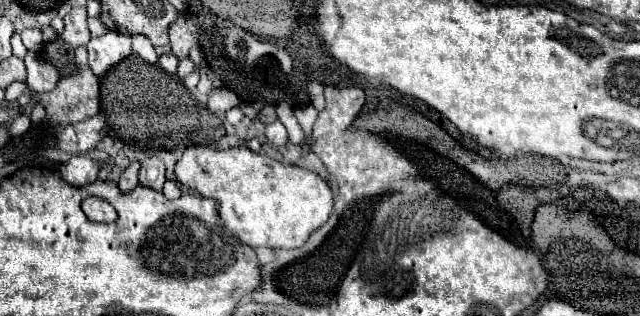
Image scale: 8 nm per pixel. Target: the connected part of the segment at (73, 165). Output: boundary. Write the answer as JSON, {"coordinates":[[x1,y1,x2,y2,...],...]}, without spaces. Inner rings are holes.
{"coordinates":[[74,155,70,161,66,161,64,165,58,167,58,173,72,185,82,187,82,185,90,185,94,183,96,175,98,175,100,163,92,161,90,157,84,155]]}

